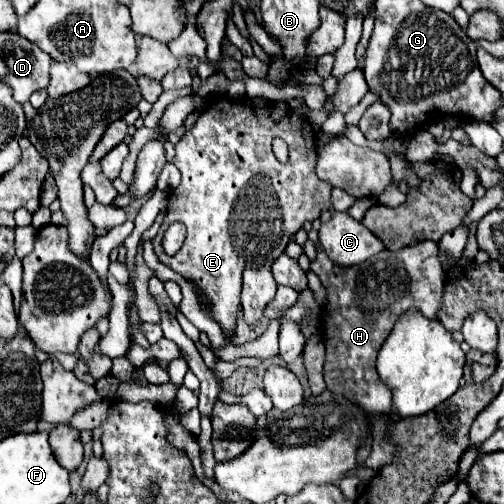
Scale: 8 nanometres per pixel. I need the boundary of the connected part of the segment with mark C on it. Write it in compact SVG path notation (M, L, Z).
M334 210L332 218L322 222L318 238L328 256L344 266L362 264L364 260L386 250L386 244L348 212Z

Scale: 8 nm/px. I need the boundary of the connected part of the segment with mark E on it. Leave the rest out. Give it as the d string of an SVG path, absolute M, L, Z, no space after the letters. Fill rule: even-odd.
M244 98L232 102L212 102L196 120L196 124L178 140L174 166L182 172L180 184L170 192L168 214L160 232L154 236L154 252L158 260L184 278L192 280L214 304L212 316L222 326L226 336L232 336L236 326L236 316L240 310L240 290L242 290L242 272L246 266L264 266L272 262L286 250L288 240L302 228L308 220L316 220L324 208L330 206L332 186L324 180L318 184L314 172L316 166L316 134L308 120L300 120L298 114L288 106L286 114L274 122L272 120L274 104L266 98ZM272 138L282 138L288 144L290 158L286 164L280 164L272 152ZM172 222L182 222L186 226L186 240L174 256L162 252L162 238L166 228Z

